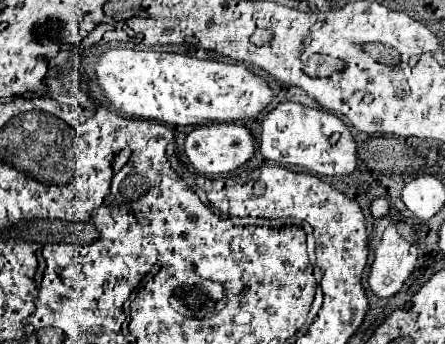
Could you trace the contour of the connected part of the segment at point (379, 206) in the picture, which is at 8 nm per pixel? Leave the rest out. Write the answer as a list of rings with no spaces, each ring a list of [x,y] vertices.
[[[376,197],[371,202],[370,211],[373,213],[373,217],[381,217],[381,215],[387,215],[389,210],[390,202],[385,197]]]

